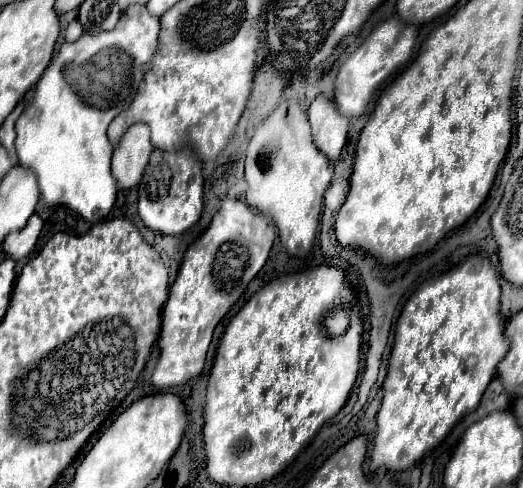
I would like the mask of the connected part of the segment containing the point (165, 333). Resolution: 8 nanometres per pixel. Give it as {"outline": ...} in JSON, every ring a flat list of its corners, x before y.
{"outline":[[221,198,219,210,213,216,209,228,185,252,177,280,173,282,169,298,163,306,159,334,161,354,153,370,153,384,157,388,187,384,191,378,203,372,207,350,217,324,241,298,249,280,253,280,267,262,275,236,275,226,263,214,251,210,237,198]]}

